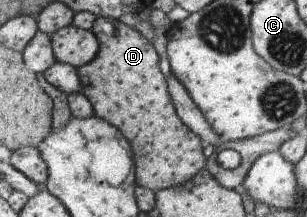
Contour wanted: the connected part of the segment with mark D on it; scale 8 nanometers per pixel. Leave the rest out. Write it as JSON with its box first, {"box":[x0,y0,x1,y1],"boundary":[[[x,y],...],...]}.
{"box":[77,17,207,192],"boundary":[[[96,17],[91,31],[98,39],[99,52],[92,62],[77,68],[81,84],[80,91],[92,103],[95,115],[113,124],[131,144],[135,164],[135,183],[137,186],[157,192],[160,189],[188,182],[207,165],[207,158],[202,153],[205,144],[177,115],[167,89],[166,77],[159,67],[159,56],[153,43],[150,43],[135,28],[119,20],[109,20],[104,17]]]}

